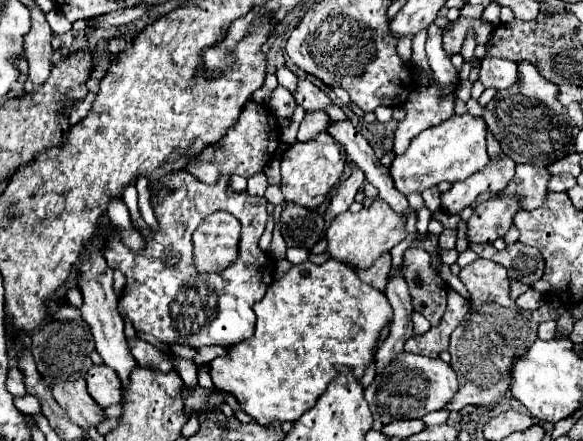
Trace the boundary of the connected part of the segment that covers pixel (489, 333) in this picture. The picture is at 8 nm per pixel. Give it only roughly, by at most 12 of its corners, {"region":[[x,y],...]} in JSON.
{"region":[[475,260],[459,280],[469,312],[451,342],[459,378],[445,406],[491,406],[511,382],[513,356],[565,308],[521,310],[509,276]]}

